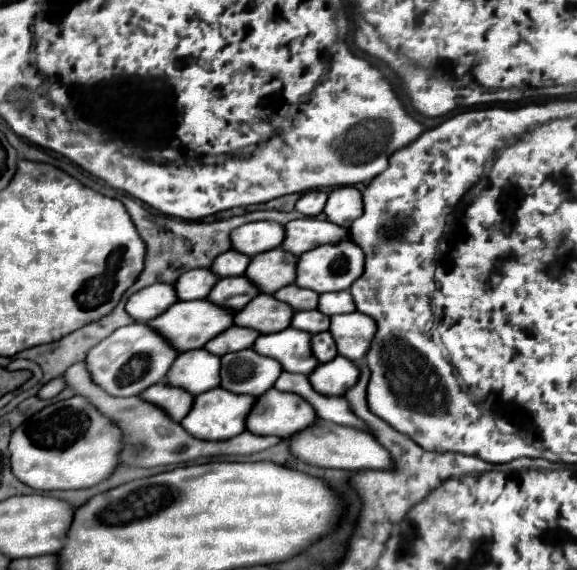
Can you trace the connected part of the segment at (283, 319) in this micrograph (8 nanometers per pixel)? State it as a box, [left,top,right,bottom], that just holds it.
[233,293,293,333]

